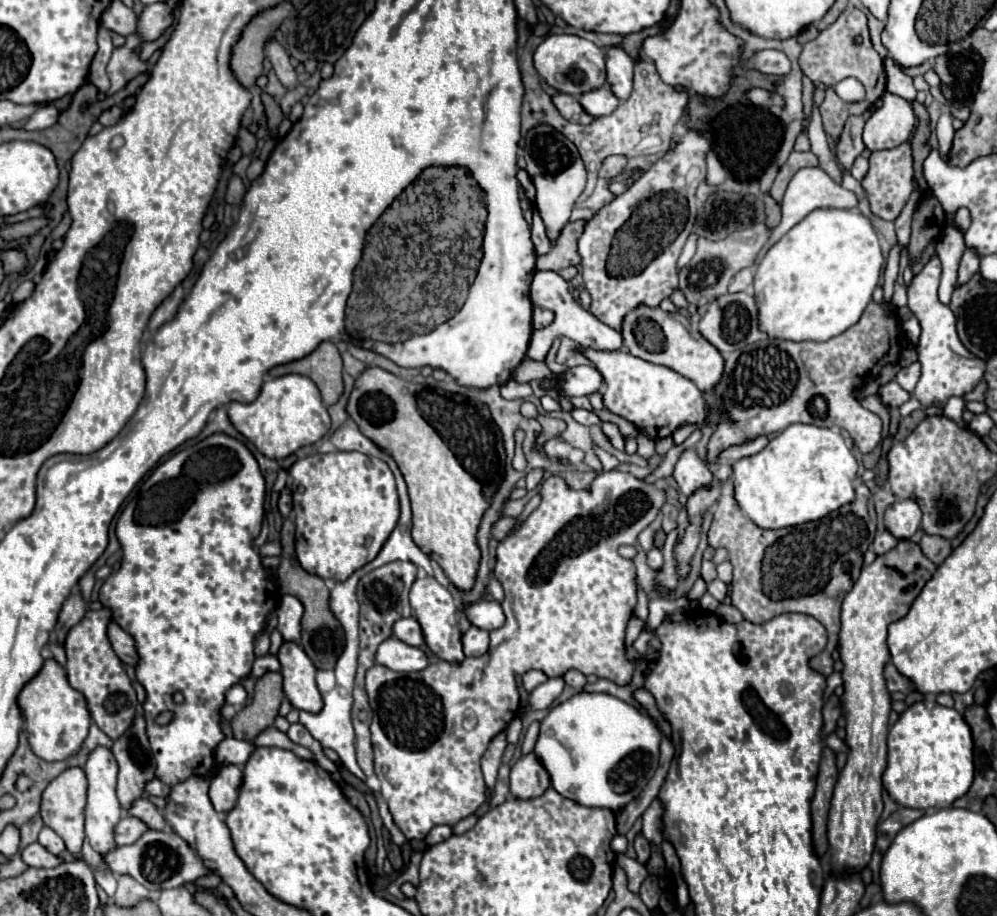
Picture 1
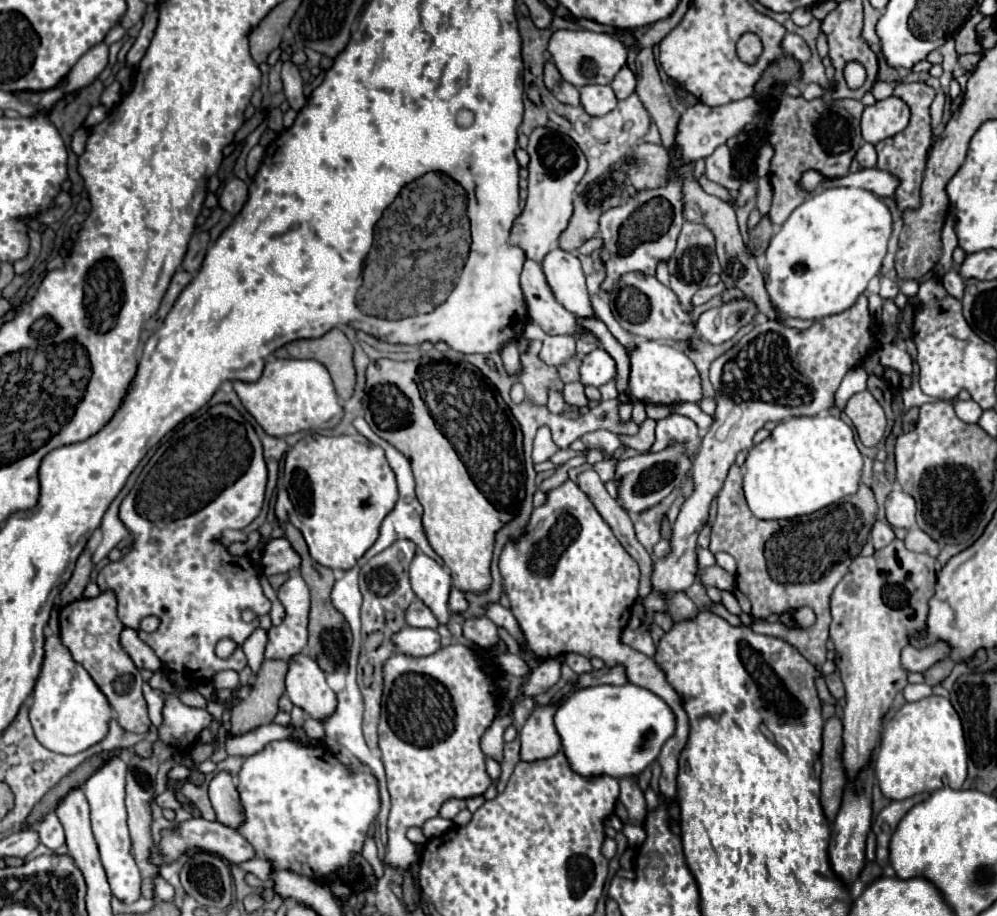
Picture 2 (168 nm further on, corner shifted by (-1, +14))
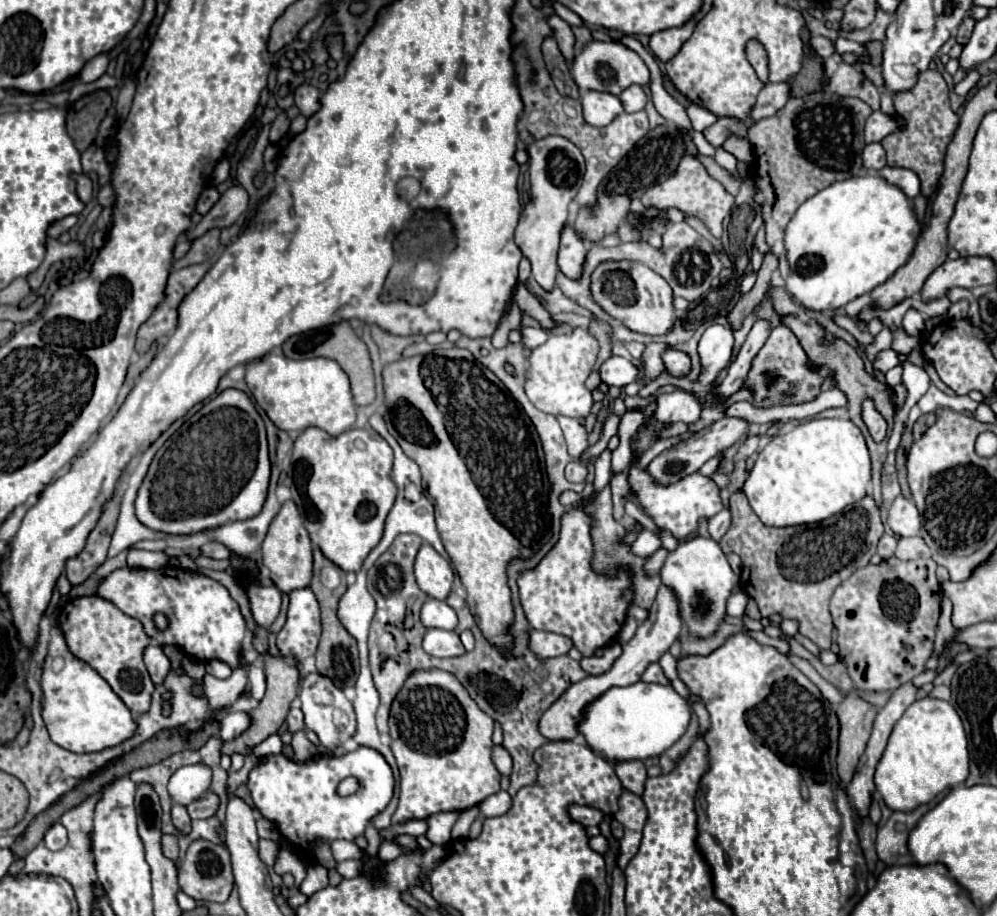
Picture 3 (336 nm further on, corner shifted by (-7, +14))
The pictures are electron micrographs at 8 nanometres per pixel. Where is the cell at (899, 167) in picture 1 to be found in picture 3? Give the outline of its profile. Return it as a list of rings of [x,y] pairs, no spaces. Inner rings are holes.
[[[923,71],[917,79],[917,85],[911,91],[893,95],[893,103],[897,113],[905,119],[907,127],[903,131],[887,135],[881,145],[887,151],[887,165],[891,167],[905,167],[919,175],[921,179],[921,193],[931,197],[937,189],[937,181],[943,173],[943,159],[953,133],[957,131],[959,117],[953,113],[949,105],[949,87],[939,71]]]

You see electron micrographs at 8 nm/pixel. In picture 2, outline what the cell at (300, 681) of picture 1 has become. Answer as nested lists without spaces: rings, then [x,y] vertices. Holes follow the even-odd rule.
[[[295,655],[287,671],[287,697],[293,705],[311,713],[313,719],[325,719],[335,711],[337,699],[325,681],[325,673],[309,655]]]

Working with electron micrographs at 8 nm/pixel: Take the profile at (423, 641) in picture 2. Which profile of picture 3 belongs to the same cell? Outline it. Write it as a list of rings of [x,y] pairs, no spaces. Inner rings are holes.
[[[429,629],[423,637],[423,649],[433,657],[459,657],[465,647],[455,631]]]

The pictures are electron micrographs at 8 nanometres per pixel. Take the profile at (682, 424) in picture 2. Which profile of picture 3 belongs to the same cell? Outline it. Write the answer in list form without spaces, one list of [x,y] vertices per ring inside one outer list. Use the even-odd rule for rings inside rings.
[[[671,391],[671,393],[659,393],[657,395],[657,411],[655,411],[655,417],[657,417],[657,423],[677,423],[677,421],[683,421],[683,423],[695,423],[701,415],[701,405],[695,401],[695,397],[687,391]]]

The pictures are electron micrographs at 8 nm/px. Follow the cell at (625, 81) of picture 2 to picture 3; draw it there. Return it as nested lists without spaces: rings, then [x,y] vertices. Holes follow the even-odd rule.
[[[631,85],[629,89],[625,89],[619,95],[619,99],[621,99],[627,113],[637,113],[637,111],[645,109],[645,103],[647,103],[647,97],[639,85]]]

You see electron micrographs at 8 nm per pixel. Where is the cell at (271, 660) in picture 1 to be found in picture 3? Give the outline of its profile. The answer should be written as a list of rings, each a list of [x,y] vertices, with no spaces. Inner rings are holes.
[[[309,587],[289,593],[289,611],[277,635],[277,647],[285,657],[297,657],[306,673],[315,671],[315,651],[321,637],[319,603]]]

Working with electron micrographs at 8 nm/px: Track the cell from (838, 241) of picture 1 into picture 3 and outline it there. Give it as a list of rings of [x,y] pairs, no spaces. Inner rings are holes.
[[[879,173],[837,181],[807,199],[787,225],[785,251],[791,267],[791,273],[785,279],[787,291],[811,311],[843,307],[883,285],[899,267],[903,267],[915,249],[919,233],[921,225],[915,217],[911,201],[897,185],[887,183]]]

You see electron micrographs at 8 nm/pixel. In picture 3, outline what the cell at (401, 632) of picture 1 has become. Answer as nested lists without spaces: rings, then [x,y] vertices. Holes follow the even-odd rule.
[[[427,599],[421,609],[421,621],[427,629],[439,627],[439,629],[455,629],[457,625],[457,613],[451,609],[445,601],[439,599]]]

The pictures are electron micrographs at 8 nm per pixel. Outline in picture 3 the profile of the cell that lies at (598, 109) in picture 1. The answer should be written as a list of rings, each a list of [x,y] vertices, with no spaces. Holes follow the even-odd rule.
[[[587,91],[581,97],[583,103],[583,117],[593,127],[609,125],[617,115],[623,113],[623,105],[619,97],[601,91]]]

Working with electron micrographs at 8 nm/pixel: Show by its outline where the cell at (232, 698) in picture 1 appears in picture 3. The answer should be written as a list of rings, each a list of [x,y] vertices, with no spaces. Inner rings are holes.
[[[211,659],[211,661],[205,661],[205,671],[219,677],[219,679],[227,679],[231,675],[231,667],[223,661],[217,661],[217,659]]]

